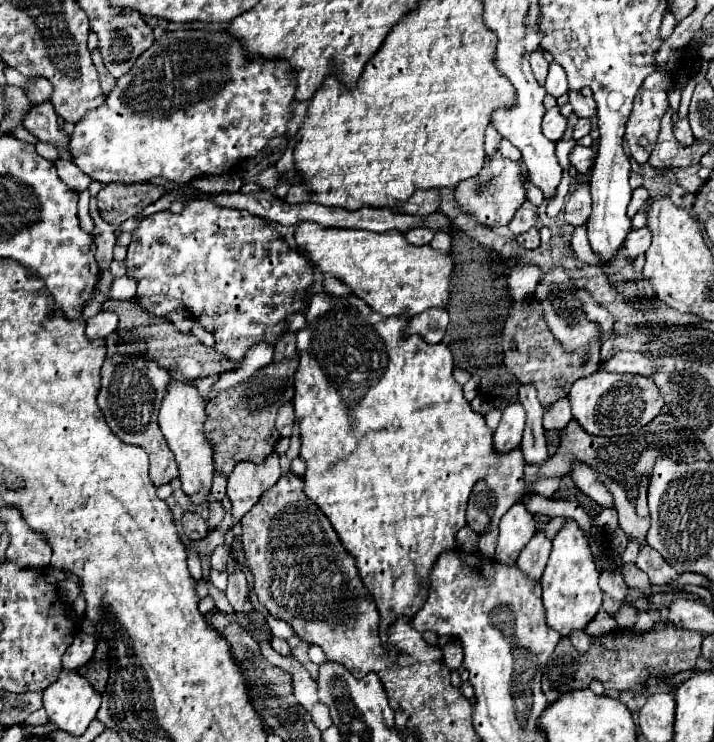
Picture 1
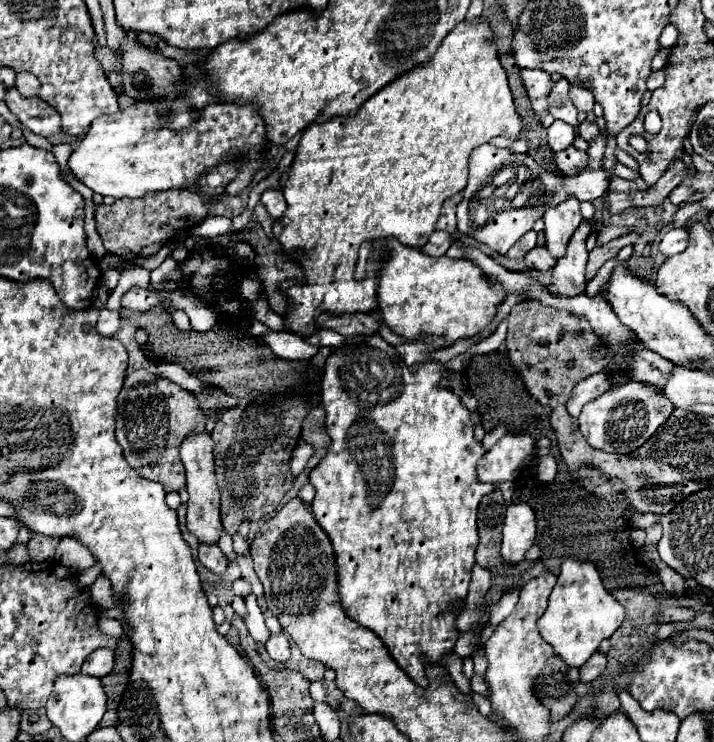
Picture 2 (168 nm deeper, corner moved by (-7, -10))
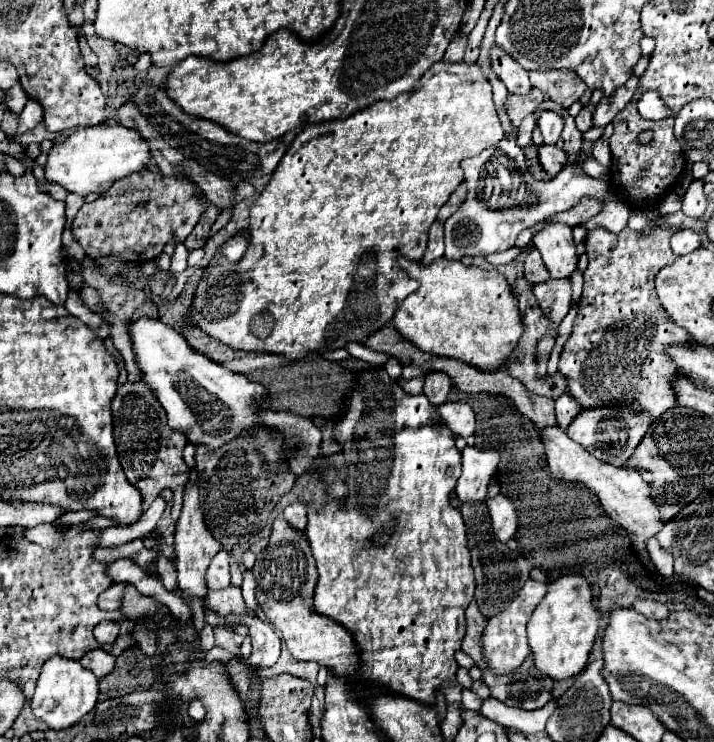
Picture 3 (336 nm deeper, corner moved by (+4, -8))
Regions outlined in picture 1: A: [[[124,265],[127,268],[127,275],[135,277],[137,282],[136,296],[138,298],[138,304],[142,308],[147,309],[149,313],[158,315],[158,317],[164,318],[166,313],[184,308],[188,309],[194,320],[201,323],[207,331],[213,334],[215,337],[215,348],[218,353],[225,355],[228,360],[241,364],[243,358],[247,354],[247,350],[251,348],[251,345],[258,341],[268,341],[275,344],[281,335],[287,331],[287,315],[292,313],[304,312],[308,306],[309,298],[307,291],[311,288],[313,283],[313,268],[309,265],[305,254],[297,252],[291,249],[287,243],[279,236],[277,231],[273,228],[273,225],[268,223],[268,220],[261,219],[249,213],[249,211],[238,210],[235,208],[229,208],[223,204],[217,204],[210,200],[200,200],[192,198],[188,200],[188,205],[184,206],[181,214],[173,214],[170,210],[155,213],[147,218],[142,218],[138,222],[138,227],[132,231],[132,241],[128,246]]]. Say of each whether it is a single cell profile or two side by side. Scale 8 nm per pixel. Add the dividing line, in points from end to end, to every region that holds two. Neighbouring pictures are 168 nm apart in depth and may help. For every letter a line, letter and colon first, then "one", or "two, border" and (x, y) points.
A: one

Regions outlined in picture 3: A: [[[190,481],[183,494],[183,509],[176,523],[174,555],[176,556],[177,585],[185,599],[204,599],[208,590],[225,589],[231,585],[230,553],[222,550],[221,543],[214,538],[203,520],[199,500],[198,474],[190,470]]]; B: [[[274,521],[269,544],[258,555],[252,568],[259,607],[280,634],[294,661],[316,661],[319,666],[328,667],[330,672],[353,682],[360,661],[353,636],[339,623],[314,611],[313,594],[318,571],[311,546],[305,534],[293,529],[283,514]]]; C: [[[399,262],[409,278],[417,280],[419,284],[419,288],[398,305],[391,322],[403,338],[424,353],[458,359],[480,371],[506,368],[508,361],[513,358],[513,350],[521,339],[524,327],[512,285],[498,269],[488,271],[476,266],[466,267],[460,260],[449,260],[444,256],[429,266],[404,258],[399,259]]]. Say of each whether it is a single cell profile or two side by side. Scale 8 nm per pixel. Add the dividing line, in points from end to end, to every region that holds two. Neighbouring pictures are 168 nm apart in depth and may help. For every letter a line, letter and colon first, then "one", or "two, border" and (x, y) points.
A: two, border (222, 550), (219, 550), (212, 557), (206, 569), (205, 582), (208, 589)
B: one
C: one

